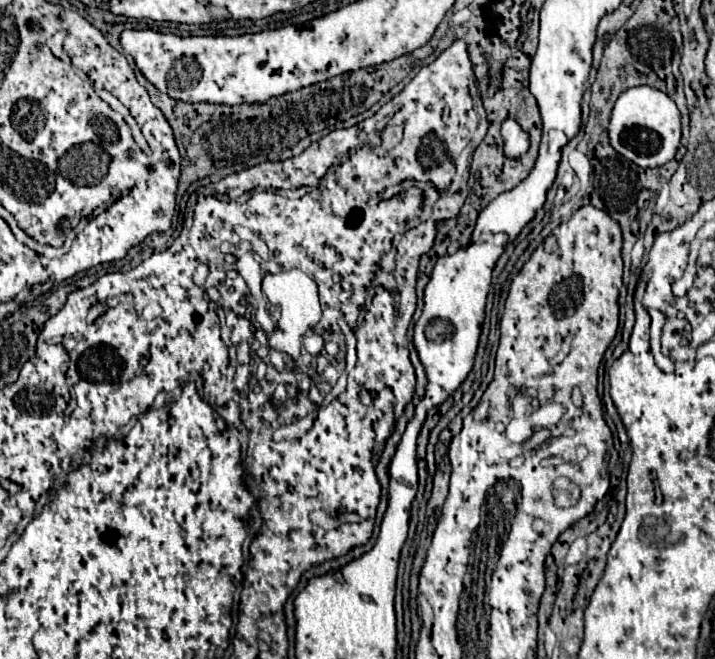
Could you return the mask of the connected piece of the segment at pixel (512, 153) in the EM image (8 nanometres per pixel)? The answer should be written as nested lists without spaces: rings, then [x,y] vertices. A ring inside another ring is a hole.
[[[506,119],[501,125],[501,135],[504,138],[504,154],[506,158],[520,158],[530,150],[530,134],[522,130],[522,126],[513,119]]]

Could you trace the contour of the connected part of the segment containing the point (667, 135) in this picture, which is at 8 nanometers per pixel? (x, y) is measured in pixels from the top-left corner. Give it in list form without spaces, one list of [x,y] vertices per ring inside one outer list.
[[[636,86],[618,96],[610,114],[608,138],[610,146],[614,146],[614,150],[626,160],[642,168],[658,168],[674,158],[680,146],[680,136],[680,112],[668,94],[650,86]]]

